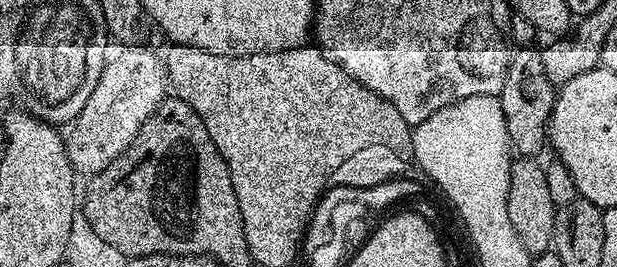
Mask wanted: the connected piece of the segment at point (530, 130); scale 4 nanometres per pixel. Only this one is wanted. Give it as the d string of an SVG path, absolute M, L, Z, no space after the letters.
M530 45L519 46L513 52L500 96L511 148L522 157L537 156L537 151L542 146L547 146L550 110L554 108L556 94L555 84L551 83L550 78L544 73L541 50L533 49Z

